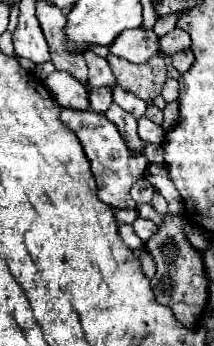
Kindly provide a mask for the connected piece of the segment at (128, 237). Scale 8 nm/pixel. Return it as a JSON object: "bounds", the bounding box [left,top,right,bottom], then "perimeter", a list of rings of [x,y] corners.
{"bounds":[120,225,144,251],"perimeter":[[[120,225],[120,237],[122,237],[124,245],[132,247],[132,251],[138,251],[138,249],[144,247],[144,243],[140,241],[140,237],[134,233],[132,225]]]}

